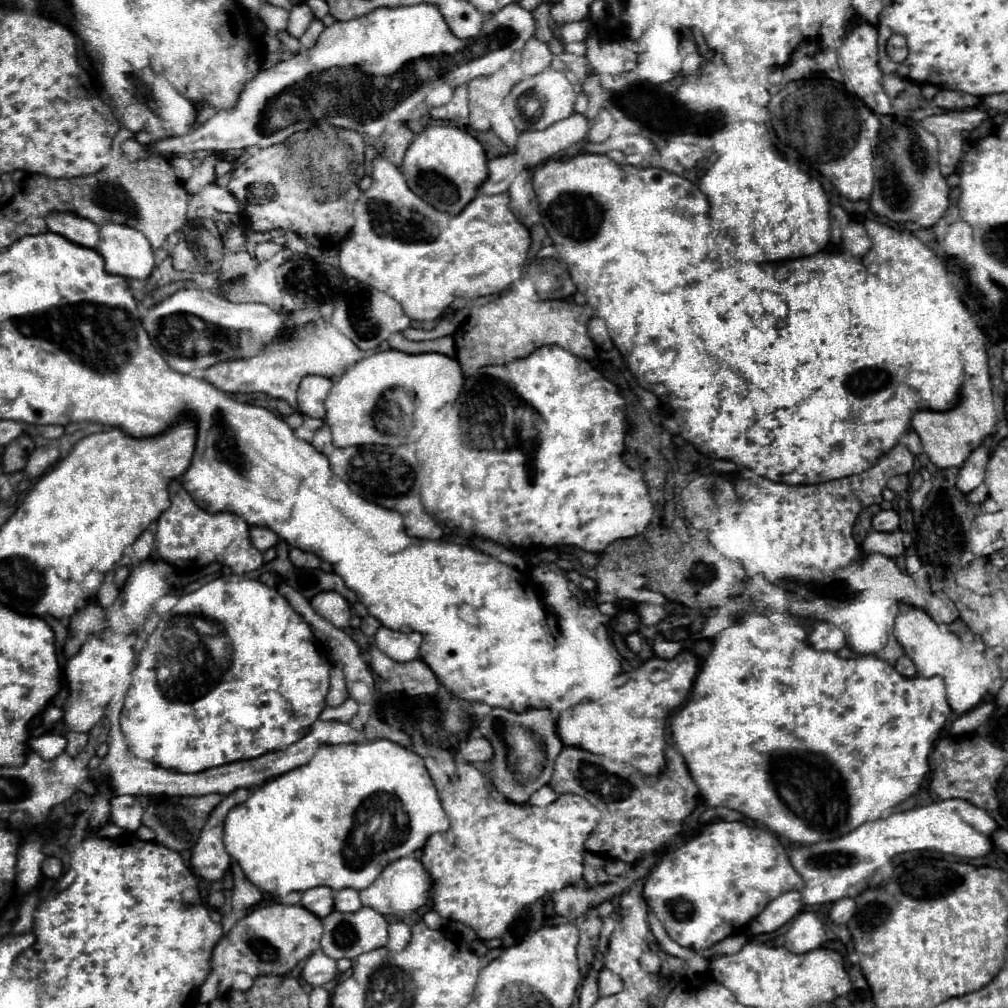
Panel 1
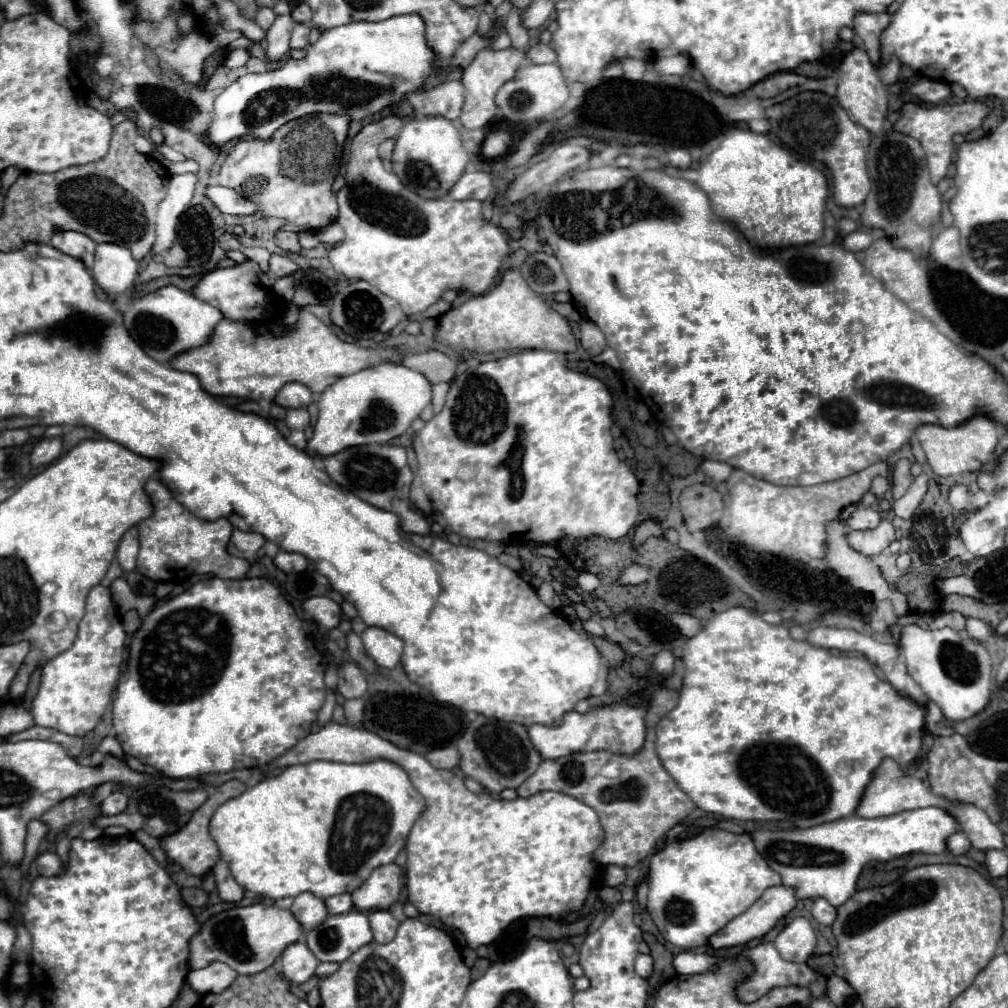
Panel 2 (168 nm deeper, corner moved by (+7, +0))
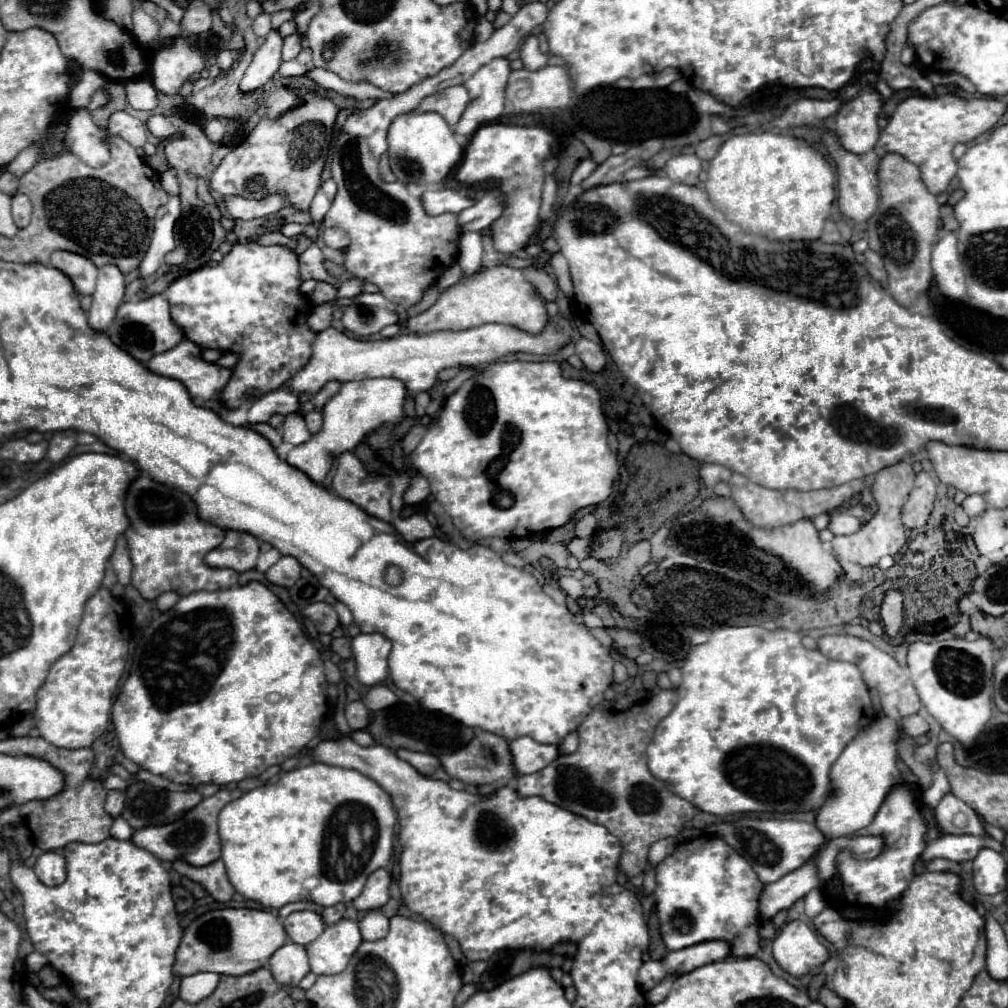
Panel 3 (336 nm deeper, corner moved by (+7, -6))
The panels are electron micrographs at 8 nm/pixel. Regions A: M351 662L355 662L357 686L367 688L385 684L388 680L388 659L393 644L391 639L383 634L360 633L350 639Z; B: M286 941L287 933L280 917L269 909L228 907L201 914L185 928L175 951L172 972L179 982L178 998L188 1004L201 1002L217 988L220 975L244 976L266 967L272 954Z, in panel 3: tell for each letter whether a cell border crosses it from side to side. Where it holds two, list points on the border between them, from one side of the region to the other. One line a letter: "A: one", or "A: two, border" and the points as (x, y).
A: one
B: two, border (219, 975), (210, 971), (199, 971), (181, 976), (178, 979)

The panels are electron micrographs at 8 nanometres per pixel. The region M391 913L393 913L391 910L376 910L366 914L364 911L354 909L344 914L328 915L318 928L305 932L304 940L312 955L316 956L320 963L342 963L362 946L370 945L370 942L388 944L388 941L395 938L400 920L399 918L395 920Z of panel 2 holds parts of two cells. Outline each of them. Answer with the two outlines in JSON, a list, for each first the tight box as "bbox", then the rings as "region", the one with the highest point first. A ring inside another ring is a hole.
[{"bbox":[305,909,374,963],"region":[[[357,909],[339,915],[328,915],[318,928],[305,932],[305,943],[319,962],[342,963],[362,946],[374,942],[368,915]]]},{"bbox":[368,910,400,944],"region":[[[376,910],[368,913],[372,936],[376,944],[388,944],[393,940],[400,926],[400,920],[391,916],[391,910]]]}]

